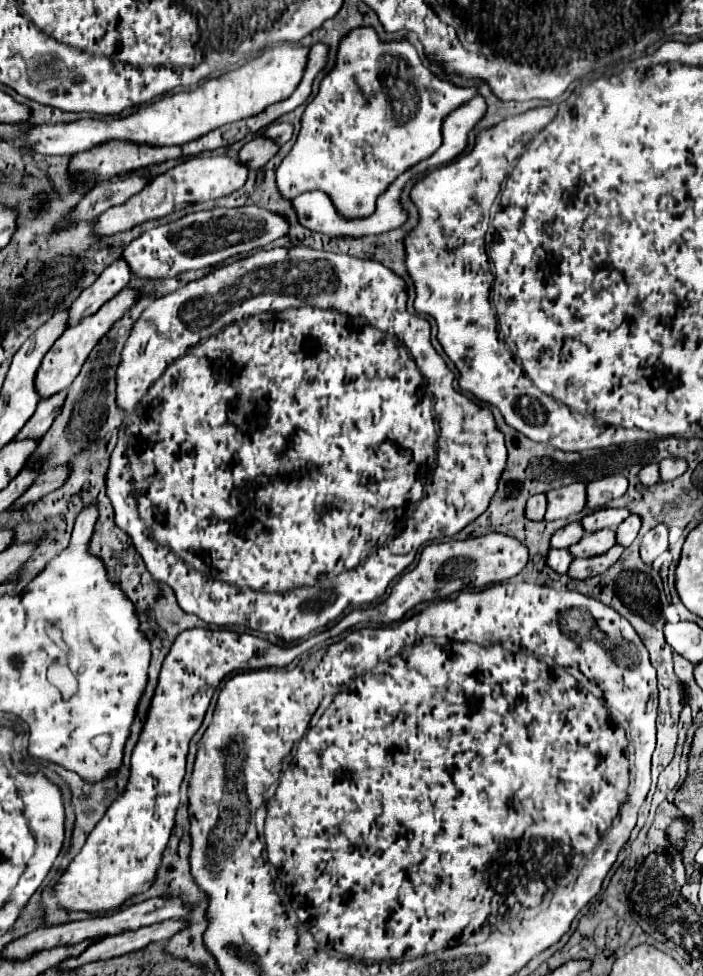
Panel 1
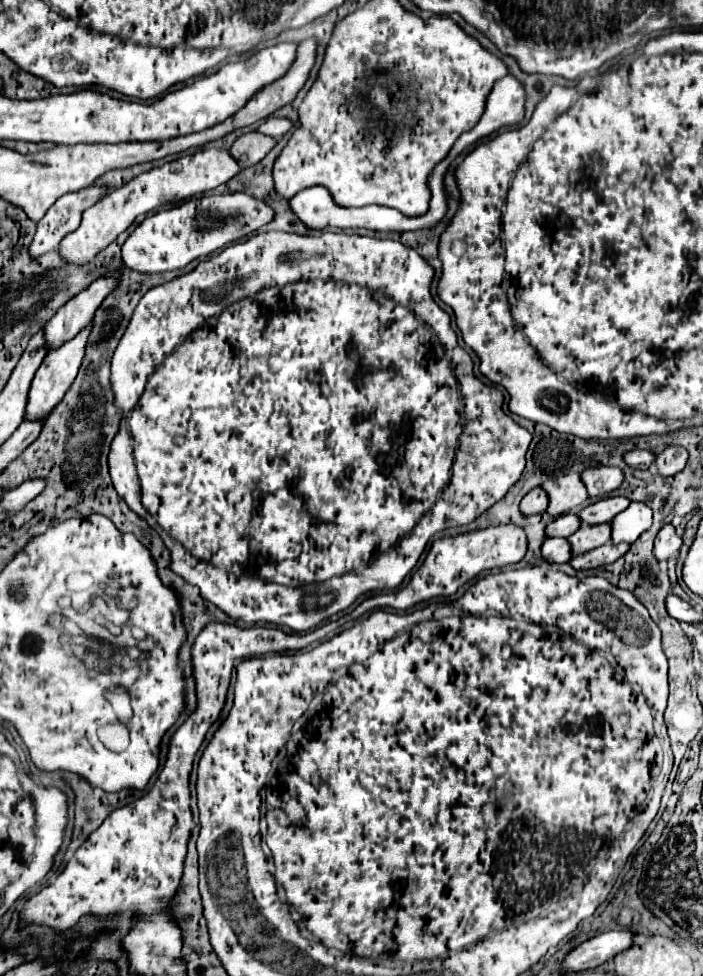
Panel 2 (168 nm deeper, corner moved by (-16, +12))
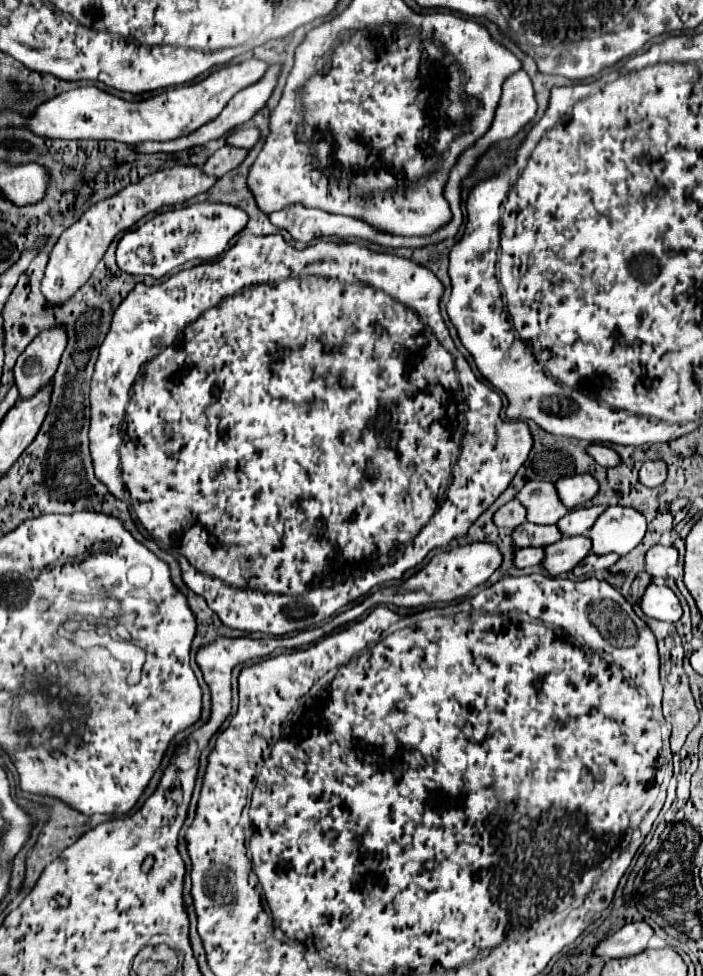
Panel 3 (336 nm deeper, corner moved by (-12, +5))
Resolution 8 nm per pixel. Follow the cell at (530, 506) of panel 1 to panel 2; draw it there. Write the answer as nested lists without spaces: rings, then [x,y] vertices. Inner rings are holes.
[[[538,486],[526,494],[526,498],[520,502],[520,510],[524,514],[536,514],[536,512],[546,512],[548,508],[548,494]]]

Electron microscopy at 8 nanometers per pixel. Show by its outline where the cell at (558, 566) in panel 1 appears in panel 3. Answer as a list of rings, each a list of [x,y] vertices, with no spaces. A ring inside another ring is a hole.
[[[524,547],[524,549],[516,549],[514,553],[514,567],[524,569],[530,565],[540,565],[544,559],[544,551],[542,549],[532,549],[532,547]]]

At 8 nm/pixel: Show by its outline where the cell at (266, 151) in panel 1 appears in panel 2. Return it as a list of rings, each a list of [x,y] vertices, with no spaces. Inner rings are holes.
[[[250,132],[234,142],[230,154],[242,168],[248,168],[252,164],[258,164],[272,150],[272,146],[276,146],[274,138],[268,138],[260,132]]]

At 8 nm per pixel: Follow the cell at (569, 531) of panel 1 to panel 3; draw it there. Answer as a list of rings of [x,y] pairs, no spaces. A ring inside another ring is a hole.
[[[520,523],[512,531],[512,541],[516,547],[546,547],[558,541],[562,535],[556,525],[534,525],[534,523]]]

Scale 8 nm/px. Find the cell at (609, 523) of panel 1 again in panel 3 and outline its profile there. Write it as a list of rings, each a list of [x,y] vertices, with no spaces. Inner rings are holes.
[[[580,507],[580,509],[572,509],[568,511],[564,517],[560,517],[560,521],[556,523],[556,527],[560,529],[562,537],[572,537],[572,535],[584,535],[596,521],[596,517],[604,511],[606,507]]]

